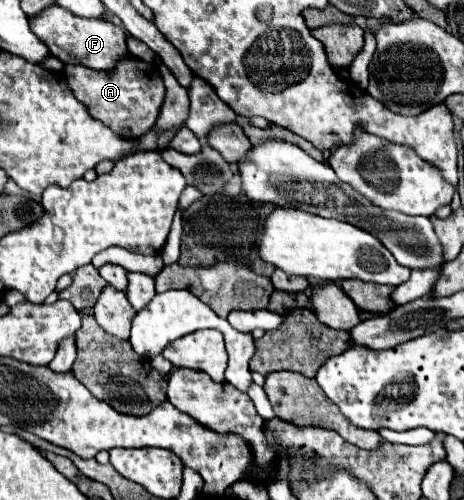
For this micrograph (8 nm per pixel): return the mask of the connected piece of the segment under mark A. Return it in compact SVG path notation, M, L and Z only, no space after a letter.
M136 58L120 60L112 72L98 72L86 66L64 66L64 72L76 98L88 106L92 116L96 116L118 136L140 138L154 126L166 92L162 76L154 64L150 64L150 76L140 70L140 60Z

